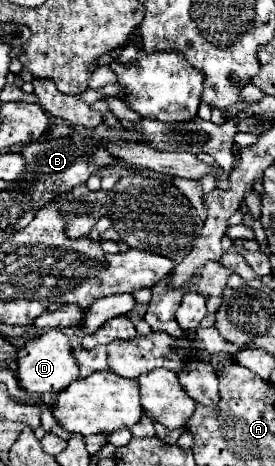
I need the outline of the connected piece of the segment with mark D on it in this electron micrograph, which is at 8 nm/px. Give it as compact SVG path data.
M58 328L26 340L26 344L18 352L16 364L18 364L18 368L16 368L18 386L26 392L38 392L38 394L60 392L78 378L78 364L70 350L70 338L66 334L62 334L62 330L58 330Z

